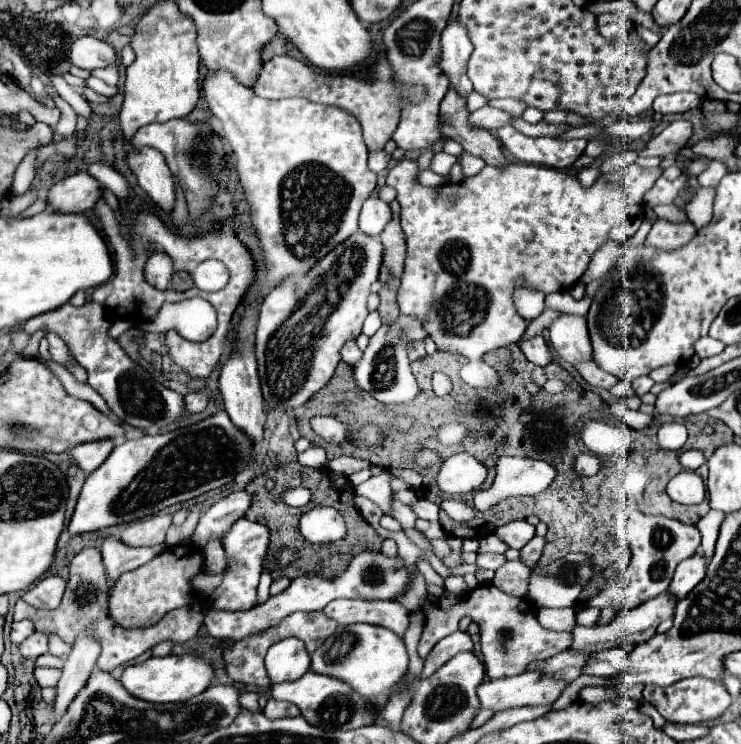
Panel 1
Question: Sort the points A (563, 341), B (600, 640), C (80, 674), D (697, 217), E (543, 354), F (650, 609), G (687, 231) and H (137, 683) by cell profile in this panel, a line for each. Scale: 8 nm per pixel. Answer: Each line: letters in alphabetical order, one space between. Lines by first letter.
A
B F
C
D
E
G
H

